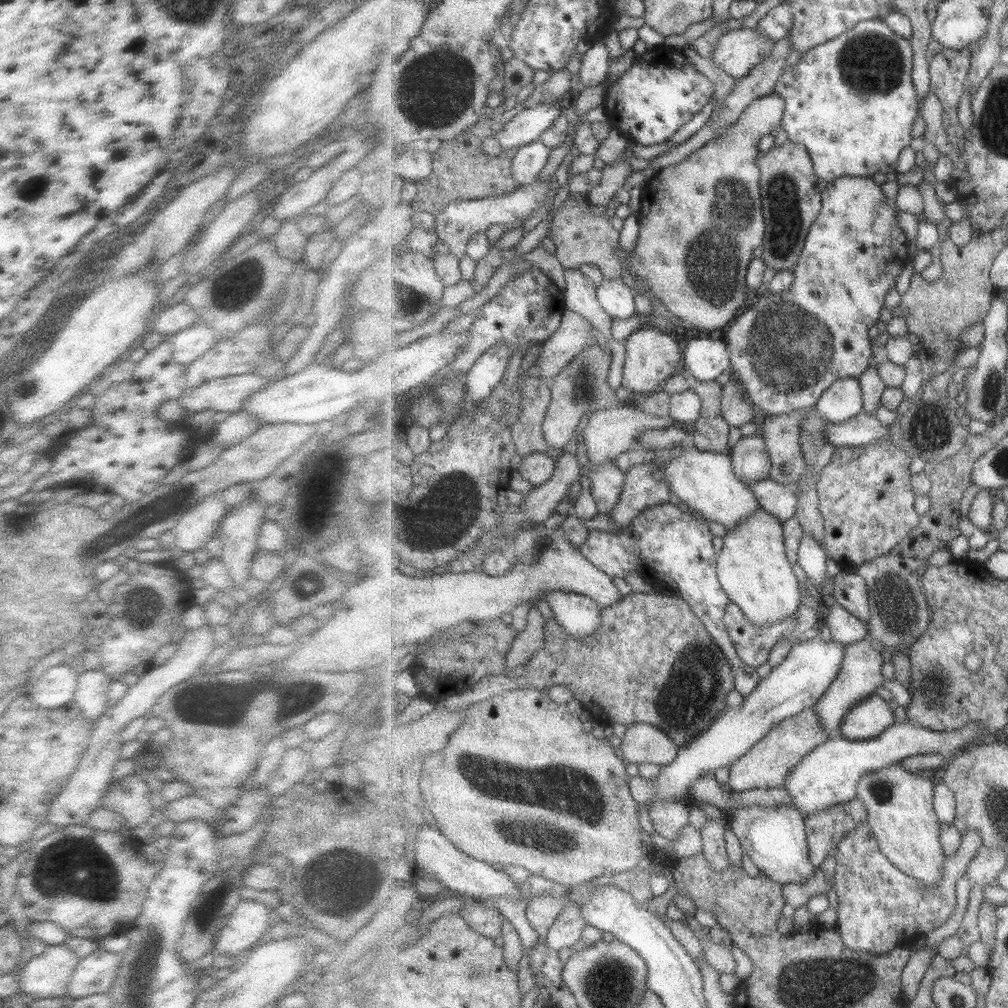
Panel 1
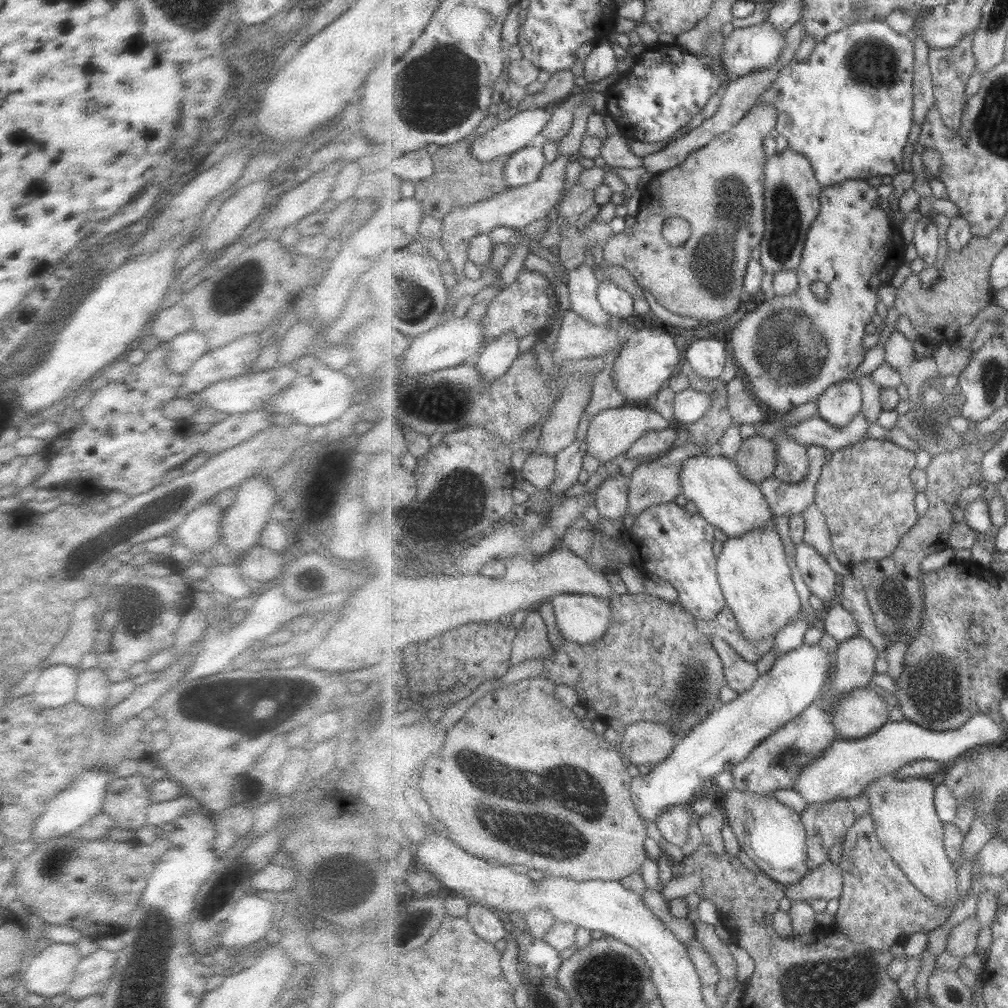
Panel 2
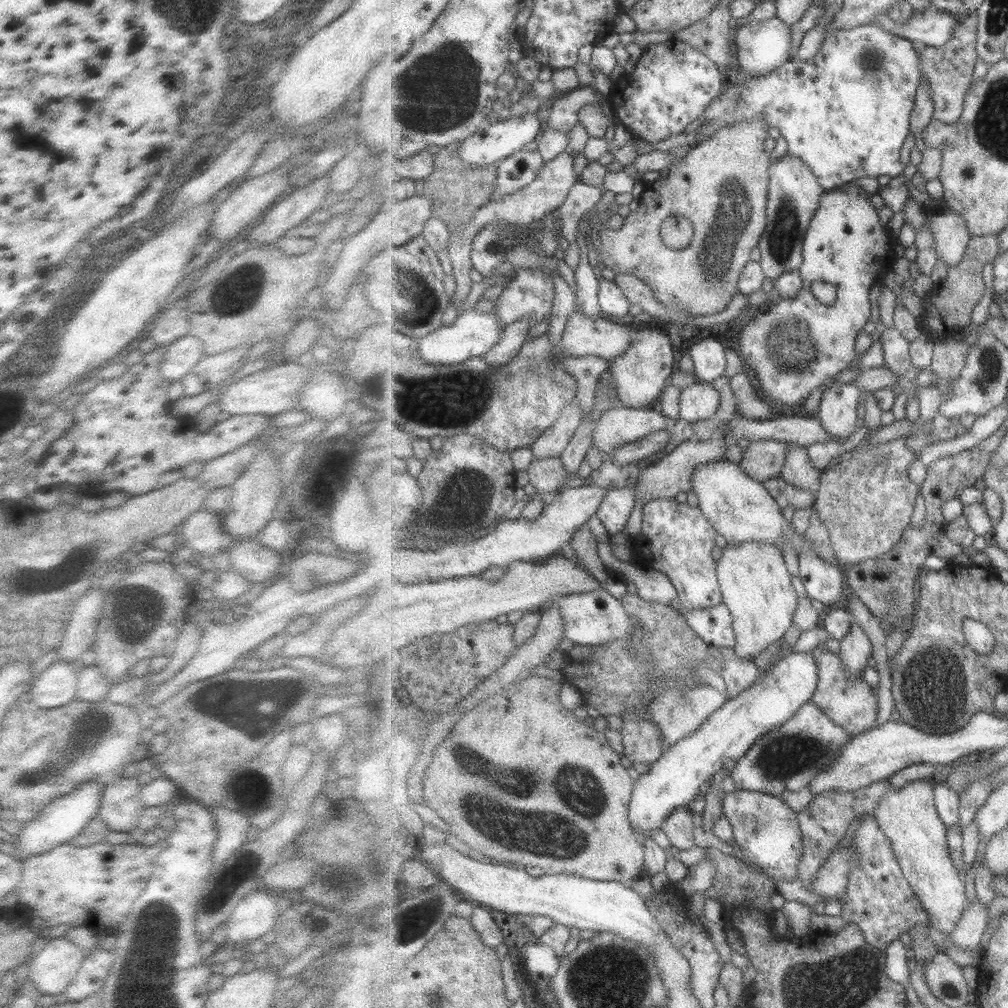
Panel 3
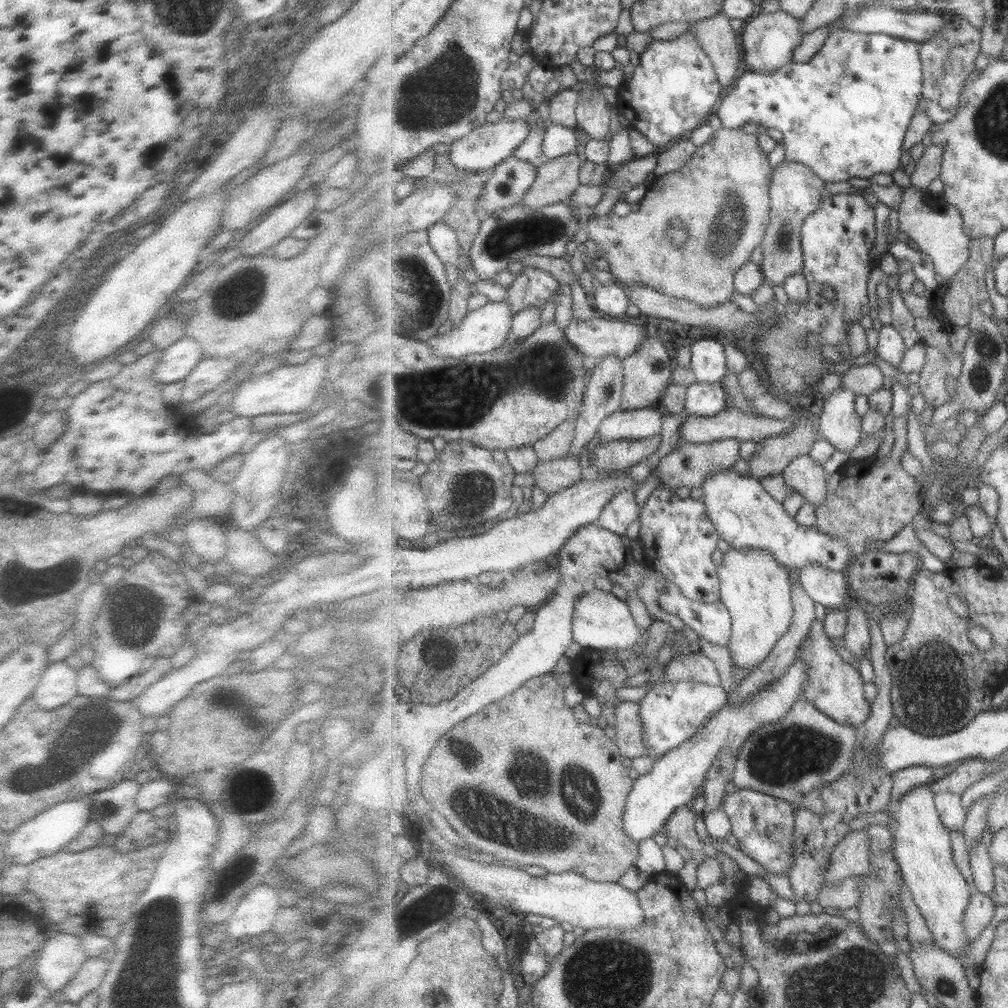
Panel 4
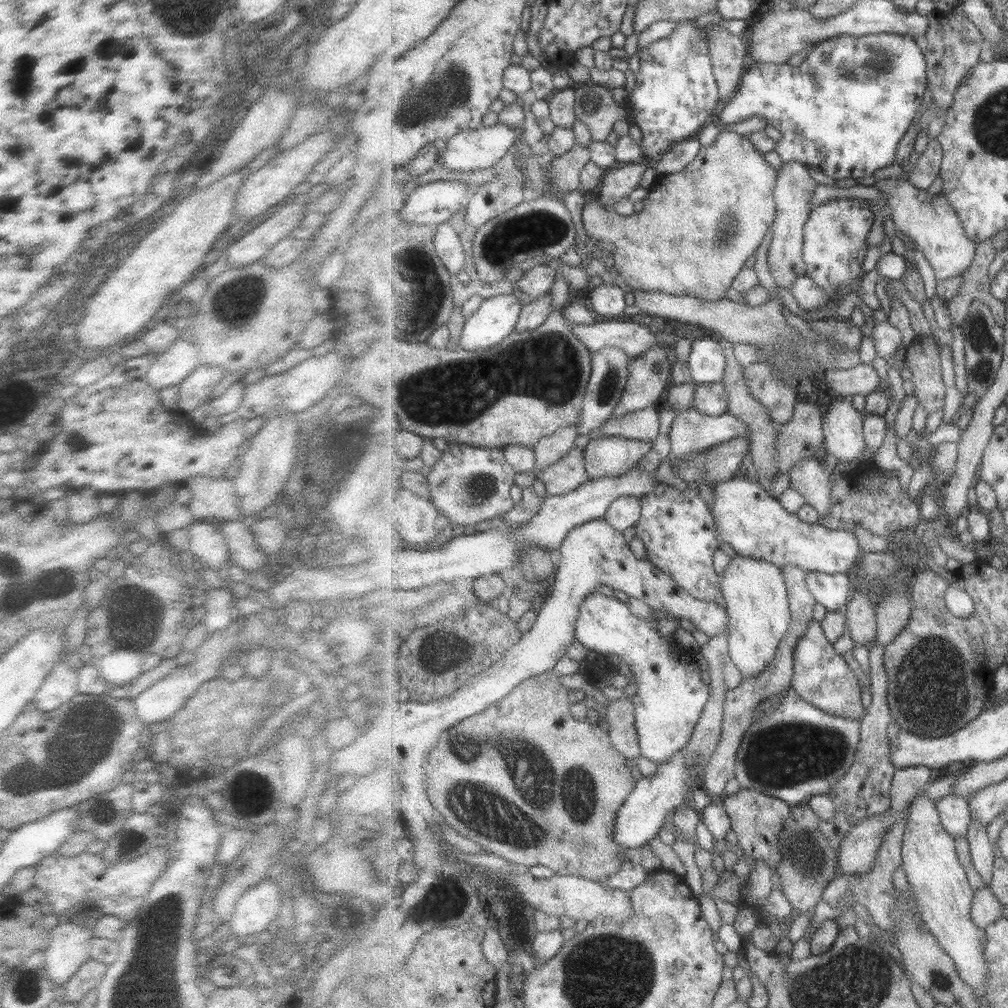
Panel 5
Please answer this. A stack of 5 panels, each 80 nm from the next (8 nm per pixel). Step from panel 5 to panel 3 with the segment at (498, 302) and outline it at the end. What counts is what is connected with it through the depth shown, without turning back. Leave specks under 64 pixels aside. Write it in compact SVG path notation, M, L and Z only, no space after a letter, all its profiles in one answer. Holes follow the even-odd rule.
M474 308L463 311L452 323L442 325L431 335L419 339L419 356L426 364L449 366L486 355L491 348L495 348L499 344L503 332L505 332L505 326L498 322L496 312L495 308L491 308L490 312L481 312Z

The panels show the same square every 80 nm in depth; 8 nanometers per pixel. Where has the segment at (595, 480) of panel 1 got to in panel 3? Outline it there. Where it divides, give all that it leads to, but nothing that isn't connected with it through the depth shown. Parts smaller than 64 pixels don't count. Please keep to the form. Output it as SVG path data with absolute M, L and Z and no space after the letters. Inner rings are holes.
M627 484L626 486L613 486L603 497L596 515L606 526L609 535L623 532L631 510L635 506L636 488Z

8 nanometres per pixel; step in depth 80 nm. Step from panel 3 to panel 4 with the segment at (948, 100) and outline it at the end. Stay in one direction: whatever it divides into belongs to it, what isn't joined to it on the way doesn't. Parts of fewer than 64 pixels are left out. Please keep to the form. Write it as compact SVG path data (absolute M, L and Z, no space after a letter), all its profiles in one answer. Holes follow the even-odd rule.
M948 8L939 10L939 14L946 20L942 32L934 40L928 40L920 45L924 73L922 104L935 124L949 122L959 112L967 79L978 70L975 67L975 60L981 54L982 39L982 32L976 26Z

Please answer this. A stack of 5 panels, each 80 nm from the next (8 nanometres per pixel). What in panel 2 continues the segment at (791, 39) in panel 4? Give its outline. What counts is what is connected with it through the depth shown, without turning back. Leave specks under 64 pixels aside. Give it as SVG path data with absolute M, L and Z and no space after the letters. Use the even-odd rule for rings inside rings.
M763 21L748 27L729 29L725 35L720 60L725 71L731 76L731 81L735 81L755 71L767 70L766 68L778 62L779 55L782 54L785 46L785 34L779 32L774 24Z

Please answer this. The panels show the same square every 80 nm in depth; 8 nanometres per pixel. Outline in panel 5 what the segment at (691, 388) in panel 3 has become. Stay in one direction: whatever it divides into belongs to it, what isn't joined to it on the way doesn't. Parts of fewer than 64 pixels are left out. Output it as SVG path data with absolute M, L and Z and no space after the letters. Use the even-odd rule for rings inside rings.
M722 382L696 385L692 408L703 415L719 416L728 411L728 396Z

